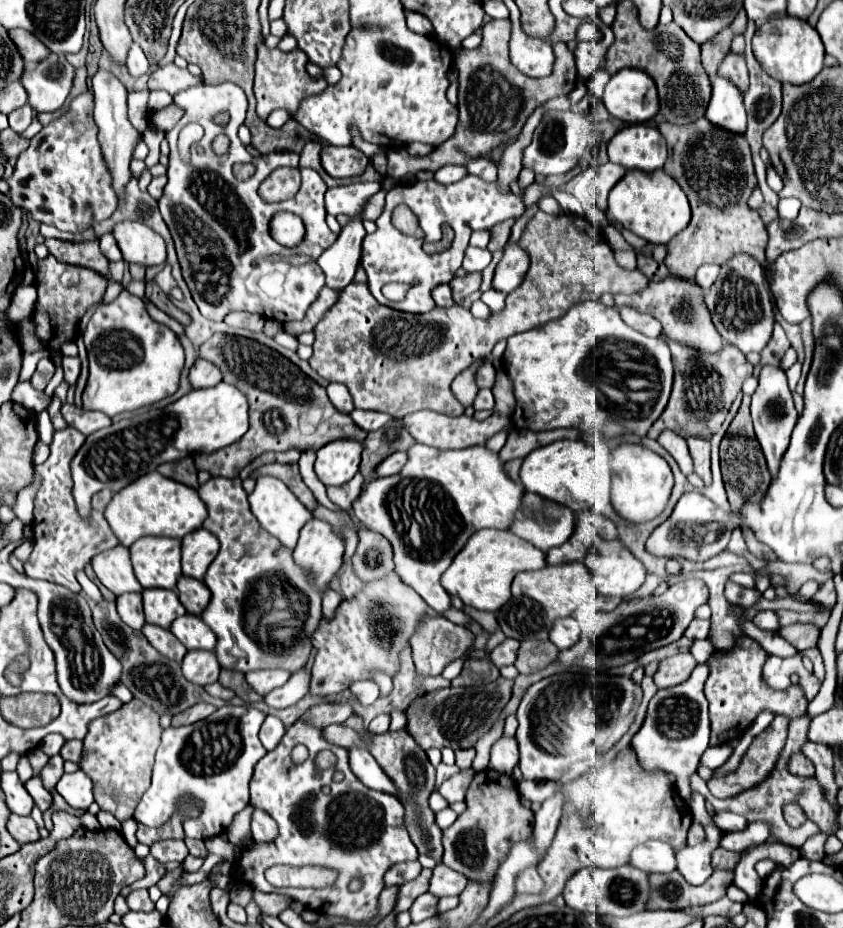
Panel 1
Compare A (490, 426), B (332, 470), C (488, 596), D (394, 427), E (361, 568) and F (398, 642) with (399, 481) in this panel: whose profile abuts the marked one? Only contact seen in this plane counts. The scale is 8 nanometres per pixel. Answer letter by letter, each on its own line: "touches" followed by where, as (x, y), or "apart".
A: touches (449, 448)
B: apart
C: touches (461, 549)
D: touches (371, 481)
E: touches (387, 540)
F: touches (415, 592)

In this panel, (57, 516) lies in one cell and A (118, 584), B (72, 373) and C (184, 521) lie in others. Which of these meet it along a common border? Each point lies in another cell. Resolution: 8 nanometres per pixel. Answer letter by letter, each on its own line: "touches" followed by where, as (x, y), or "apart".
A: touches (103, 551)
B: apart
C: touches (112, 531)

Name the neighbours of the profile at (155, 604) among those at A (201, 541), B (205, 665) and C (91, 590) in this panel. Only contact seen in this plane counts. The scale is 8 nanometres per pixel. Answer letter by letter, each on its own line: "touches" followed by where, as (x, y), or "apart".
A: apart
B: apart
C: apart

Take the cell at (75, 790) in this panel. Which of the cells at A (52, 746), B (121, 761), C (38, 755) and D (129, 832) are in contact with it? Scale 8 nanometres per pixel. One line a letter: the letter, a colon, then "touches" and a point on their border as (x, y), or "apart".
A: apart
B: touches (91, 782)
C: apart
D: apart

